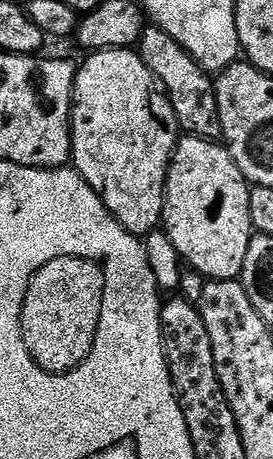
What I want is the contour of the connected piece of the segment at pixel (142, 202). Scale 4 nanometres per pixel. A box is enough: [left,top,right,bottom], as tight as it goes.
[71,49,182,236]

